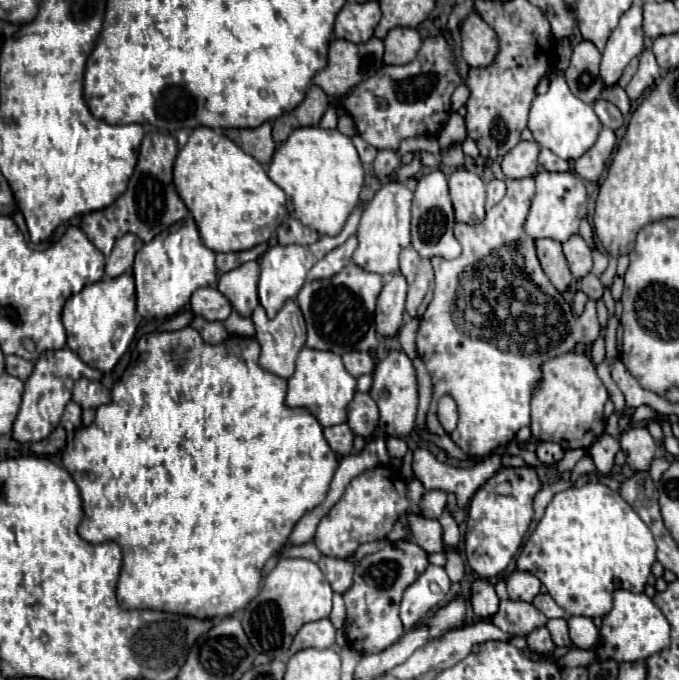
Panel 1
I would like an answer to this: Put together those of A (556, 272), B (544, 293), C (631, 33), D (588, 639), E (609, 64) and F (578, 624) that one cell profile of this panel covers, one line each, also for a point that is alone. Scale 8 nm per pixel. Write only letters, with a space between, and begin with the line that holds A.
A
B
C E
D F

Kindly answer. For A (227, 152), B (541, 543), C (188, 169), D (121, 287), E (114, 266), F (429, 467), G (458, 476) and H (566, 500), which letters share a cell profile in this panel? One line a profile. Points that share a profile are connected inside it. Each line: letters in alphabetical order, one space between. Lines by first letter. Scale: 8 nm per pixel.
A C
B H
D
E
F G

